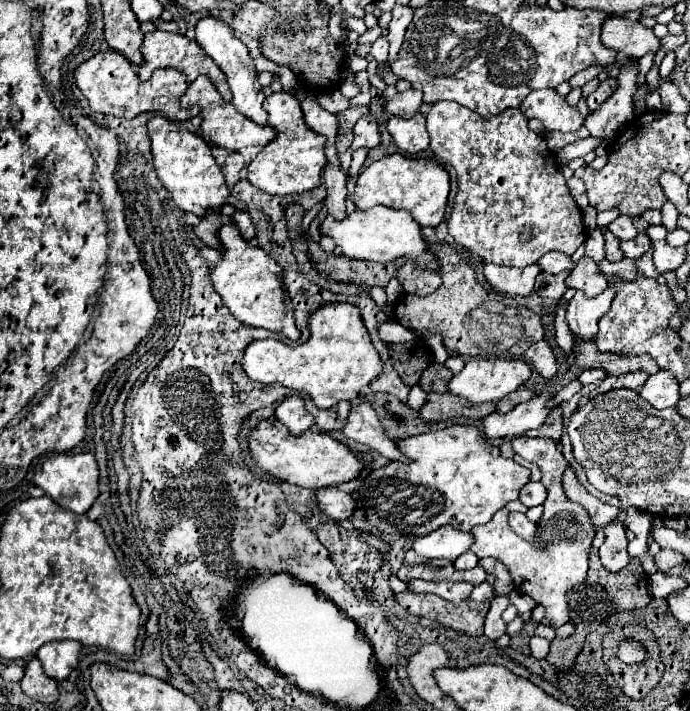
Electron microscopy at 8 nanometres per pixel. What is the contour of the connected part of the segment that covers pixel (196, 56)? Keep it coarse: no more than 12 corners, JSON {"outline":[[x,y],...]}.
{"outline":[[147,32],[139,78],[175,68],[193,82],[205,74],[223,100],[231,90],[219,66],[177,32]]}

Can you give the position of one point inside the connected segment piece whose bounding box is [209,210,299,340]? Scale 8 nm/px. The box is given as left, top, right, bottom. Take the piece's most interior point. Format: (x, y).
(249, 281)

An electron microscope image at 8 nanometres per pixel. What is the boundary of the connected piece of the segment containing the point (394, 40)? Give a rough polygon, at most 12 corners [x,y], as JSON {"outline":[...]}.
{"outline":[[395,4],[387,40],[389,62],[397,60],[413,8]]}

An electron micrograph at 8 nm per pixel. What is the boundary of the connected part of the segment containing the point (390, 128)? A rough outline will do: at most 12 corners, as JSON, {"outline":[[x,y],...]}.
{"outline":[[423,114],[391,116],[387,132],[403,152],[429,148]]}

